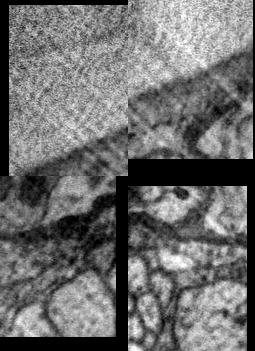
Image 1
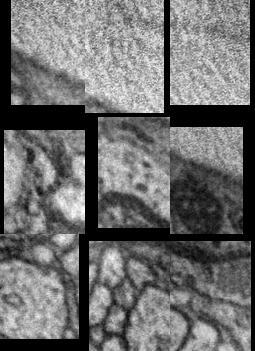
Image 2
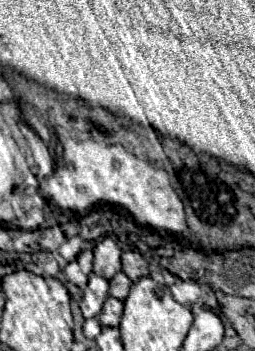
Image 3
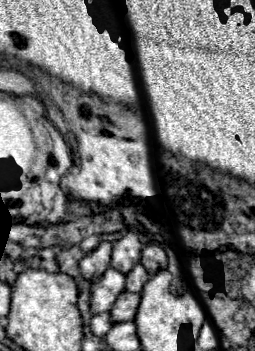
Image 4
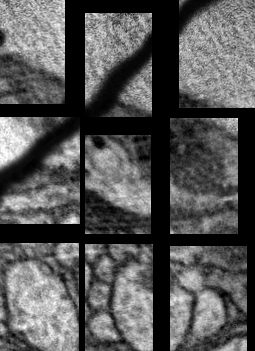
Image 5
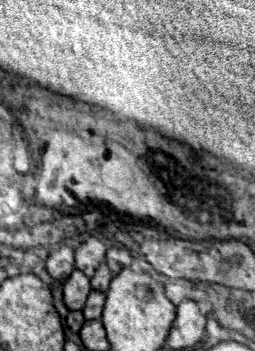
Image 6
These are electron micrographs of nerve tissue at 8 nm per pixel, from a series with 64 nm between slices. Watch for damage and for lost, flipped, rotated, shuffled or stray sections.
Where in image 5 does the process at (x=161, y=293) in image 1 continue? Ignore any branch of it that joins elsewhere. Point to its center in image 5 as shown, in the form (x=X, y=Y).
(x=70, y=249)

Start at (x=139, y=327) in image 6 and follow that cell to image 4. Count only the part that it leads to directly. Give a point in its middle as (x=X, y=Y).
(x=172, y=320)

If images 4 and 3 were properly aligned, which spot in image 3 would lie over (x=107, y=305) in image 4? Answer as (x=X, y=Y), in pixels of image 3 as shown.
(x=95, y=308)

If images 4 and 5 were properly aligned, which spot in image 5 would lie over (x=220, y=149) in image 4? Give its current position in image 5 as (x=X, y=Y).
(x=236, y=96)

